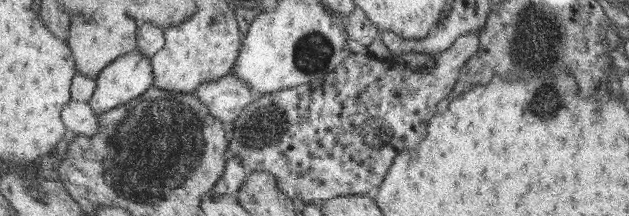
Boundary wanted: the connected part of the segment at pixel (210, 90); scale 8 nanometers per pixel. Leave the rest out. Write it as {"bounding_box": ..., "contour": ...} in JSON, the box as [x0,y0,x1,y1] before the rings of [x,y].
{"bounding_box":[195,74,259,124],"contour":[[[233,74],[204,83],[195,93],[215,118],[231,124],[237,124],[245,107],[259,96]]]}

